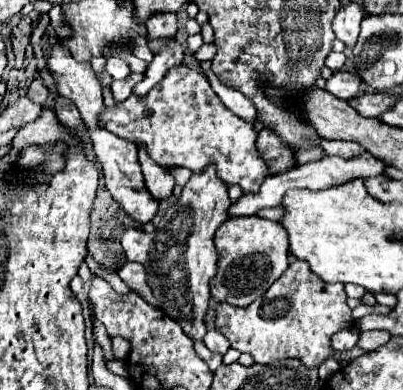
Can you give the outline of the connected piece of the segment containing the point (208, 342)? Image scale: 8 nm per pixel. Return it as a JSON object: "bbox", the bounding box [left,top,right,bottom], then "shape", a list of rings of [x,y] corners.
{"bbox":[203,330,231,354],"shape":[[[209,330],[209,332],[205,334],[203,342],[205,342],[205,346],[207,346],[211,352],[217,352],[217,354],[225,354],[225,352],[231,348],[229,342],[227,342],[217,330]]]}

